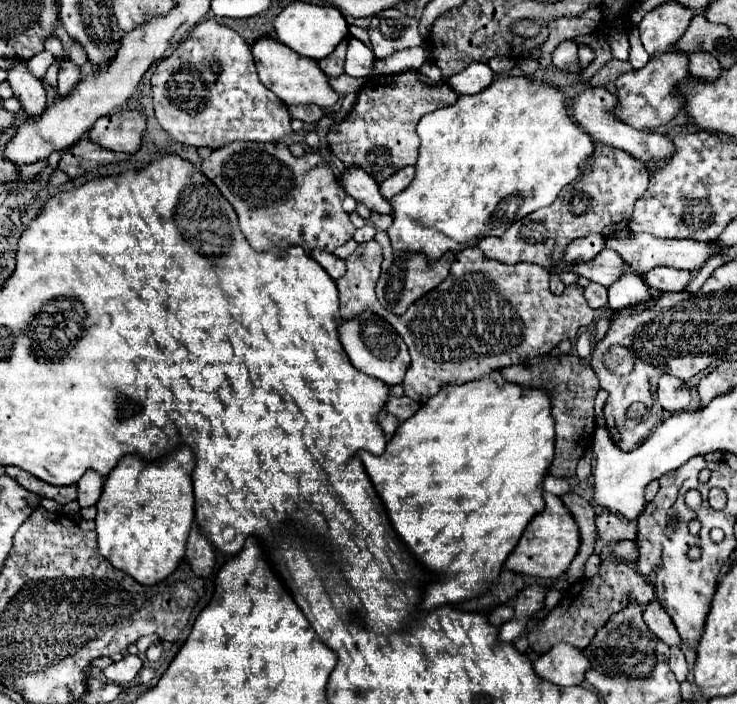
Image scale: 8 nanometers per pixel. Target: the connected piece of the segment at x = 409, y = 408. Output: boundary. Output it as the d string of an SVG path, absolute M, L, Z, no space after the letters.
M390 397L384 407L386 407L388 413L396 415L400 421L406 421L420 409L420 403L414 403L412 399L406 399L406 397L400 397L400 399L398 397Z

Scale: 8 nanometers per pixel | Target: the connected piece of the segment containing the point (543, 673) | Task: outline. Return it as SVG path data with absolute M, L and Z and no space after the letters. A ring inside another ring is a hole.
M558 643L538 661L534 661L534 669L542 679L558 687L568 687L580 685L584 681L584 675L590 669L590 661L580 649Z

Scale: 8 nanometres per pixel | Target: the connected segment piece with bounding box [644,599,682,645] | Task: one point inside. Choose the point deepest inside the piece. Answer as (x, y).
(658, 621)

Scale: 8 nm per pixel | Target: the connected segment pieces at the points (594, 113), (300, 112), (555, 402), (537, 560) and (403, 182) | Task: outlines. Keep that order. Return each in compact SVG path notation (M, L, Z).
M588 87L586 91L582 91L580 95L576 95L572 99L572 115L578 123L586 123L586 131L600 143L610 145L610 147L618 147L622 151L628 151L634 159L640 159L644 165L652 163L652 161L668 161L674 153L674 143L662 135L662 133L654 133L654 131L636 131L630 125L624 125L622 121L614 119L612 109L616 105L616 97L604 89L604 87Z
M290 105L288 111L292 119L300 119L304 123L314 123L324 115L324 111L318 105Z
M548 353L542 357L534 357L526 363L512 365L506 369L500 369L500 373L518 385L528 387L542 387L552 397L552 415L556 419L556 455L554 463L550 467L550 475L570 479L576 473L578 459L588 451L592 435L594 435L594 397L600 389L598 377L590 367L590 361L584 361L578 355L560 355L560 353Z
M544 493L544 501L546 501L544 511L530 521L530 525L522 533L518 545L514 547L512 555L506 559L504 565L514 573L542 577L542 579L558 579L560 575L566 573L568 565L576 557L580 547L580 535L574 517L566 511L566 505L562 503L560 497L552 493Z
M404 167L404 169L396 171L396 175L394 175L394 177L386 179L386 181L380 185L382 197L392 199L396 193L404 191L404 189L410 185L410 181L412 181L412 179L414 179L414 167Z

